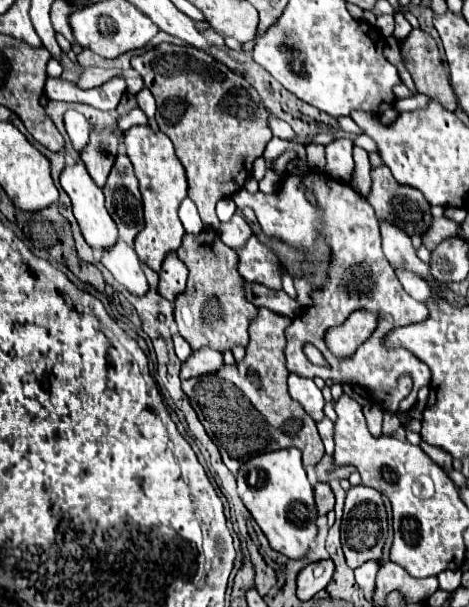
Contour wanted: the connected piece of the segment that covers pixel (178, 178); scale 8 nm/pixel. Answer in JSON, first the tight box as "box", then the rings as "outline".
{"box":[124,126,188,272],"outline":[[[132,126],[124,134],[124,146],[126,154],[134,164],[134,172],[140,182],[140,192],[144,200],[144,228],[134,240],[134,250],[144,264],[148,264],[154,272],[160,272],[164,258],[180,248],[182,236],[186,234],[178,218],[178,206],[188,196],[186,170],[176,156],[172,140],[160,130],[152,130],[150,126]]]}

